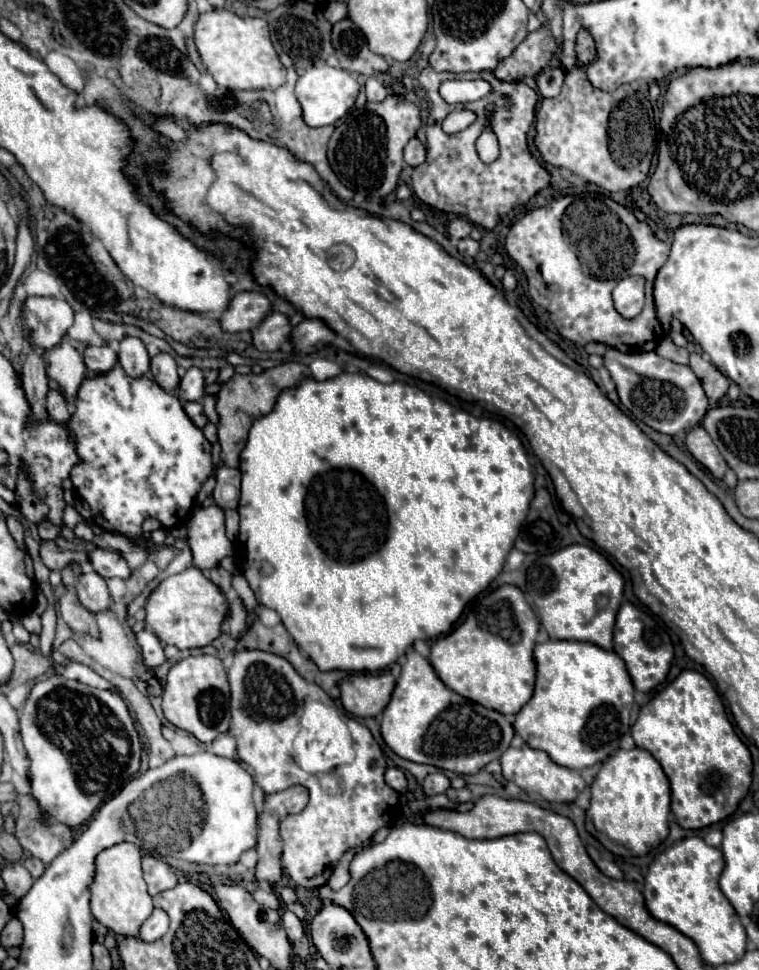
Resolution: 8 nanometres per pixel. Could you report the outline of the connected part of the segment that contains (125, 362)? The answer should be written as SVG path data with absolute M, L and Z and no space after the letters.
M123 337L119 341L119 353L117 353L119 365L125 369L131 377L141 377L149 371L149 355L141 339L137 337Z

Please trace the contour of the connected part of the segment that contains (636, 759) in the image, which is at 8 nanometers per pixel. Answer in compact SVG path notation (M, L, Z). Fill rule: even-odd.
M639 747L629 751L619 749L603 763L595 775L595 781L591 783L591 805L587 815L597 831L621 841L625 847L635 847L635 855L645 855L669 833L669 801L669 783L657 759Z

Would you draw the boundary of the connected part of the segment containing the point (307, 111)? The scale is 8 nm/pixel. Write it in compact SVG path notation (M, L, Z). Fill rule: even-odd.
M315 65L307 69L295 83L295 97L301 103L303 121L309 127L333 125L353 107L357 93L359 93L359 83L355 81L355 75L341 67L329 67L329 65Z

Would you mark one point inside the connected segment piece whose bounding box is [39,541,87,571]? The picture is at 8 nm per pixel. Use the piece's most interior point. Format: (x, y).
(55, 558)

